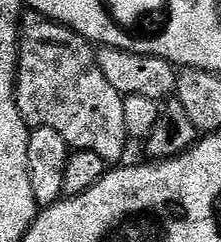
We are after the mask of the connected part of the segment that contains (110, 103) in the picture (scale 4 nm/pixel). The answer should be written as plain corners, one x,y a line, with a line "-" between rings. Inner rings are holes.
33,16
30,22
28,19
24,23
23,37
19,43
17,107
30,127
46,126
54,129
74,151
85,150
86,155
94,154
107,164
117,164
124,159
121,157
124,156
125,149
131,145
124,116
125,98
104,76
97,62
97,53
94,43
58,22
50,22
48,17

